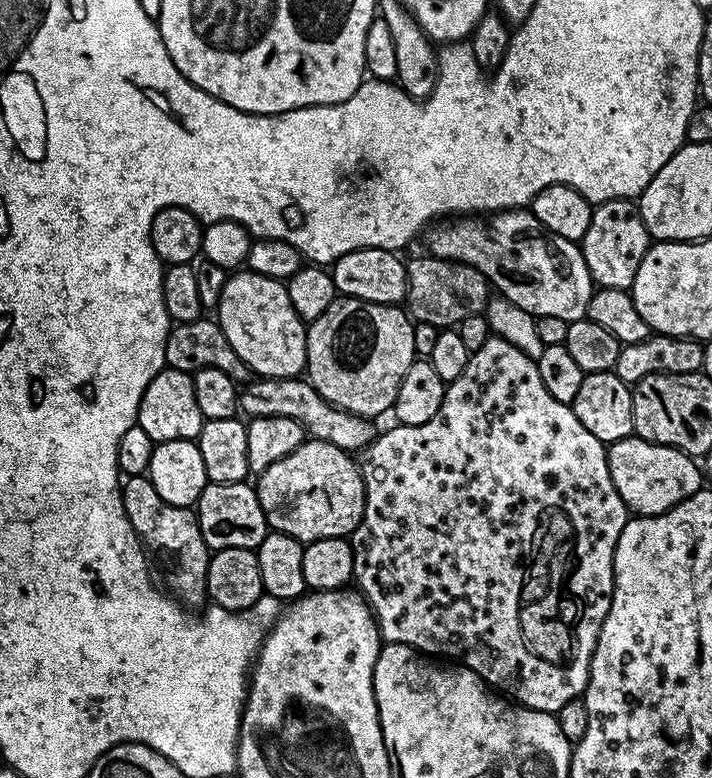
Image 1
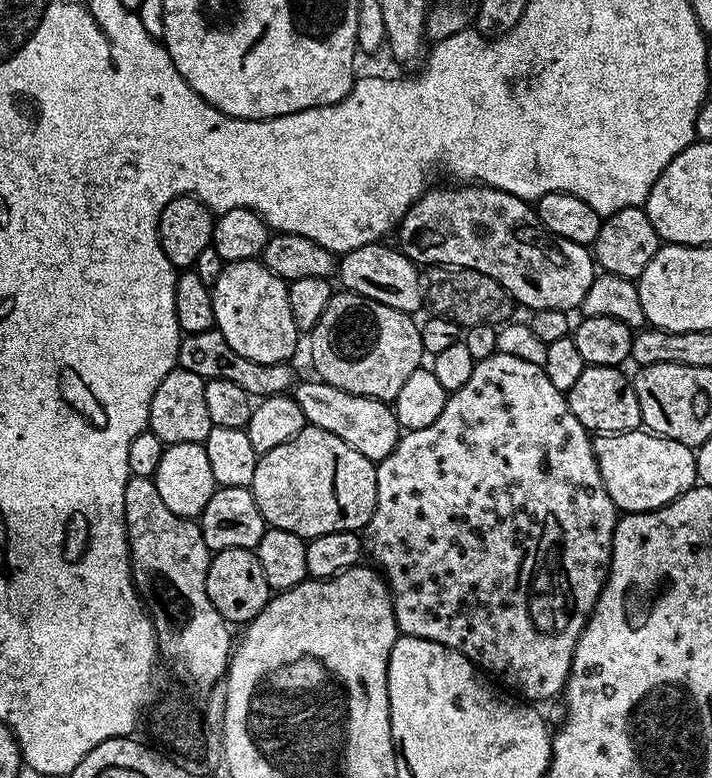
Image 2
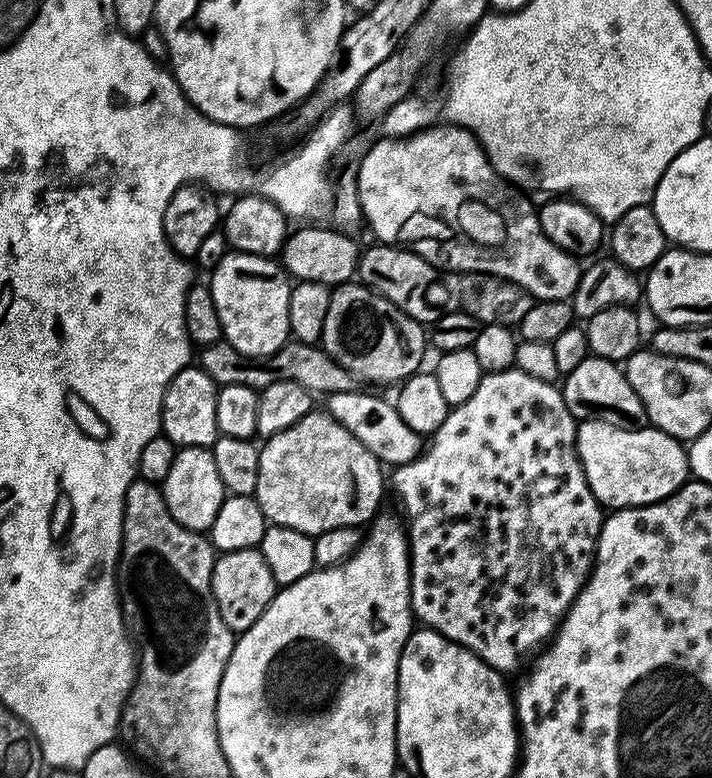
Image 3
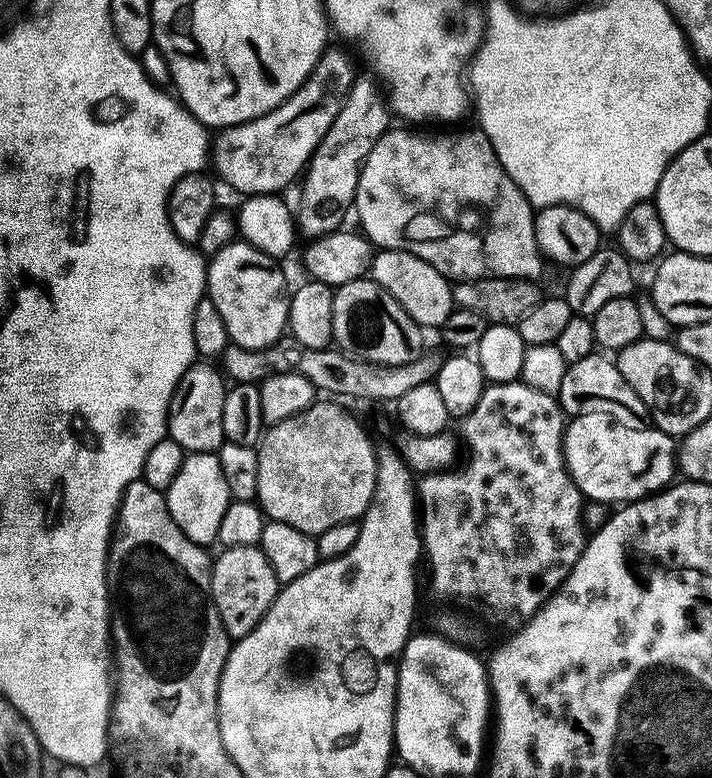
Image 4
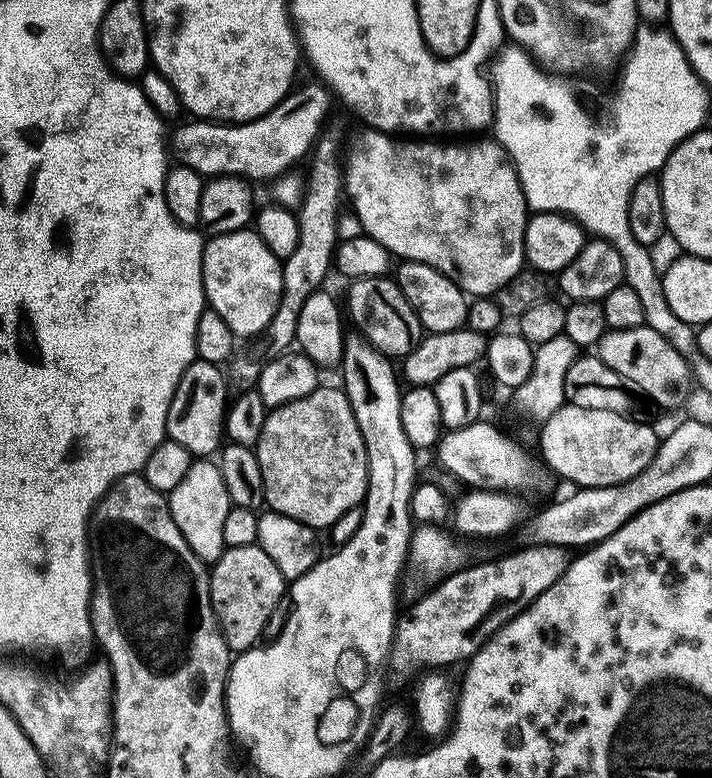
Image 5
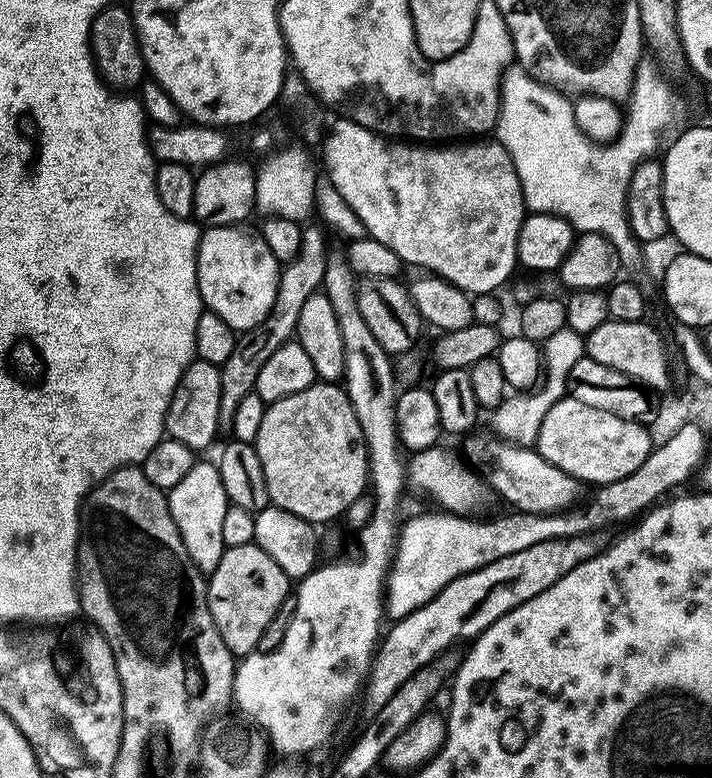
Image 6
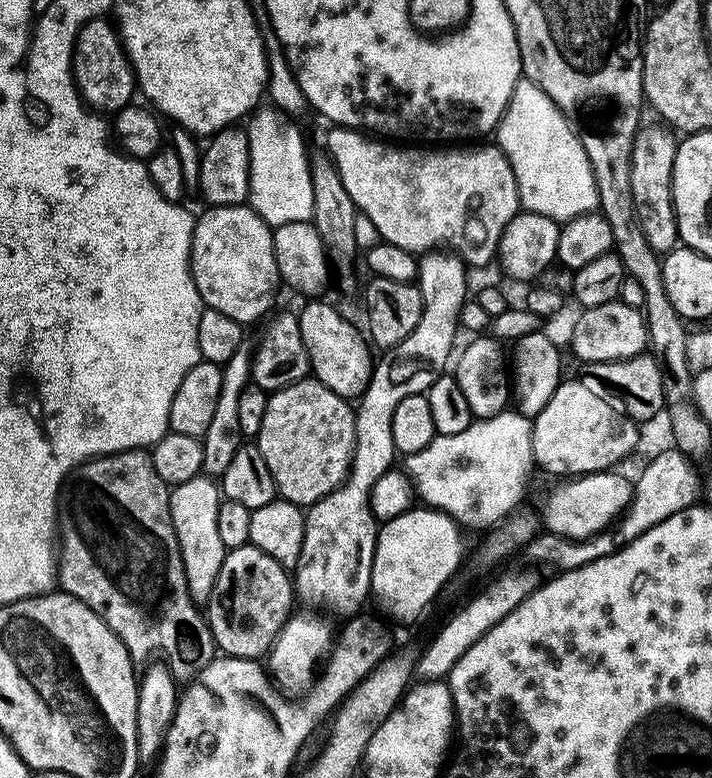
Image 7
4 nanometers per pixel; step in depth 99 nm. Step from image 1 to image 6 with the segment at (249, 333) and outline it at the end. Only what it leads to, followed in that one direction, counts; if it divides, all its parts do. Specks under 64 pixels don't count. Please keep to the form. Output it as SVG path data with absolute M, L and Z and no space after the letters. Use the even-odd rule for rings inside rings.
M243 223L218 224L203 229L200 244L196 248L196 287L200 290L203 307L209 312L218 314L237 333L247 332L258 326L270 314L280 281L281 265L274 258L270 246L266 246L263 235L252 228L244 228Z

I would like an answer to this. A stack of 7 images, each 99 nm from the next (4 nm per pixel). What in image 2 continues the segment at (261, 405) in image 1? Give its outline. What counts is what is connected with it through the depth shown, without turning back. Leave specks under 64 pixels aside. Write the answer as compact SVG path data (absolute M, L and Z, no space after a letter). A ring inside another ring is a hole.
M319 378L311 379L301 379L294 389L296 401L298 406L302 406L302 414L308 424L330 430L330 434L338 434L346 446L354 446L354 450L367 460L379 462L391 454L402 435L391 403L338 390L338 386L330 386Z

